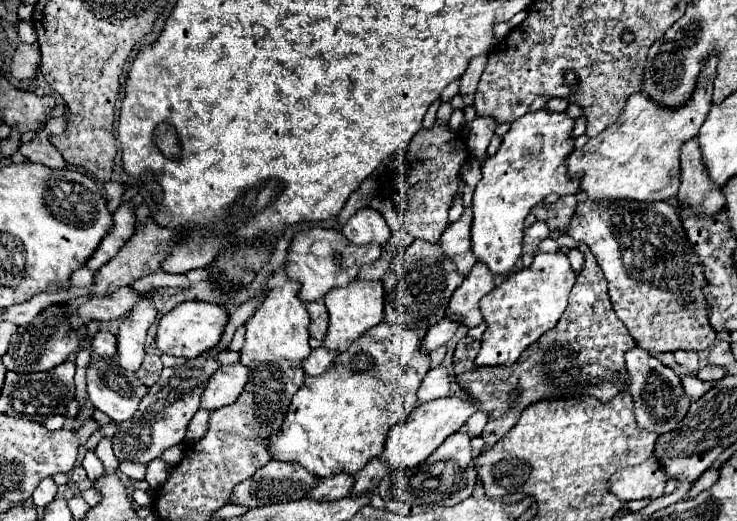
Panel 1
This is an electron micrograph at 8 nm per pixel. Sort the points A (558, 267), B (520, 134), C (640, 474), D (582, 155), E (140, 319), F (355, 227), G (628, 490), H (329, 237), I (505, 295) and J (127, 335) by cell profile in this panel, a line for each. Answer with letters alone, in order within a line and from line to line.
A I
B
C G
D
E J
F
H

